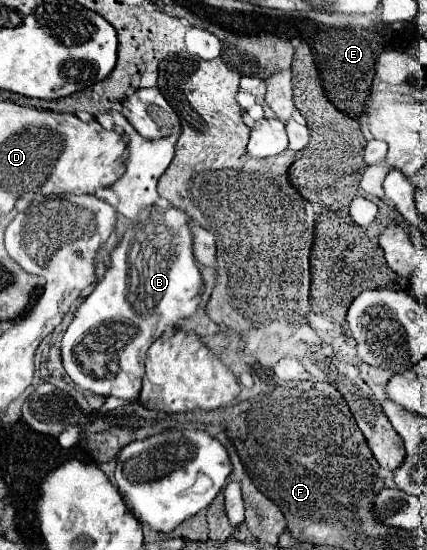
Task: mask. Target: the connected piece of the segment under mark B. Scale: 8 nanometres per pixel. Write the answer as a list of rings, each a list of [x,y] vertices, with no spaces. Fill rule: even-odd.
[[[145,207],[141,211],[141,217],[137,219],[137,223],[133,223],[129,227],[129,231],[123,235],[121,243],[113,249],[111,253],[111,267],[107,269],[107,273],[97,281],[93,293],[79,305],[79,309],[75,311],[75,317],[69,325],[69,329],[65,331],[63,335],[63,341],[61,341],[61,359],[63,359],[63,367],[67,371],[67,375],[71,377],[71,381],[75,385],[79,385],[81,389],[85,391],[91,391],[95,395],[101,395],[101,397],[117,397],[117,399],[127,399],[127,401],[135,401],[139,397],[139,391],[141,391],[141,379],[145,375],[145,353],[149,349],[149,345],[167,329],[167,327],[173,327],[177,325],[179,319],[185,319],[185,317],[191,317],[199,305],[199,289],[203,285],[203,279],[199,275],[199,269],[197,269],[197,263],[193,259],[193,253],[191,253],[191,233],[189,233],[189,223],[191,219],[179,211],[179,209],[169,209],[169,211],[159,211],[159,217],[155,217],[155,207]]]

